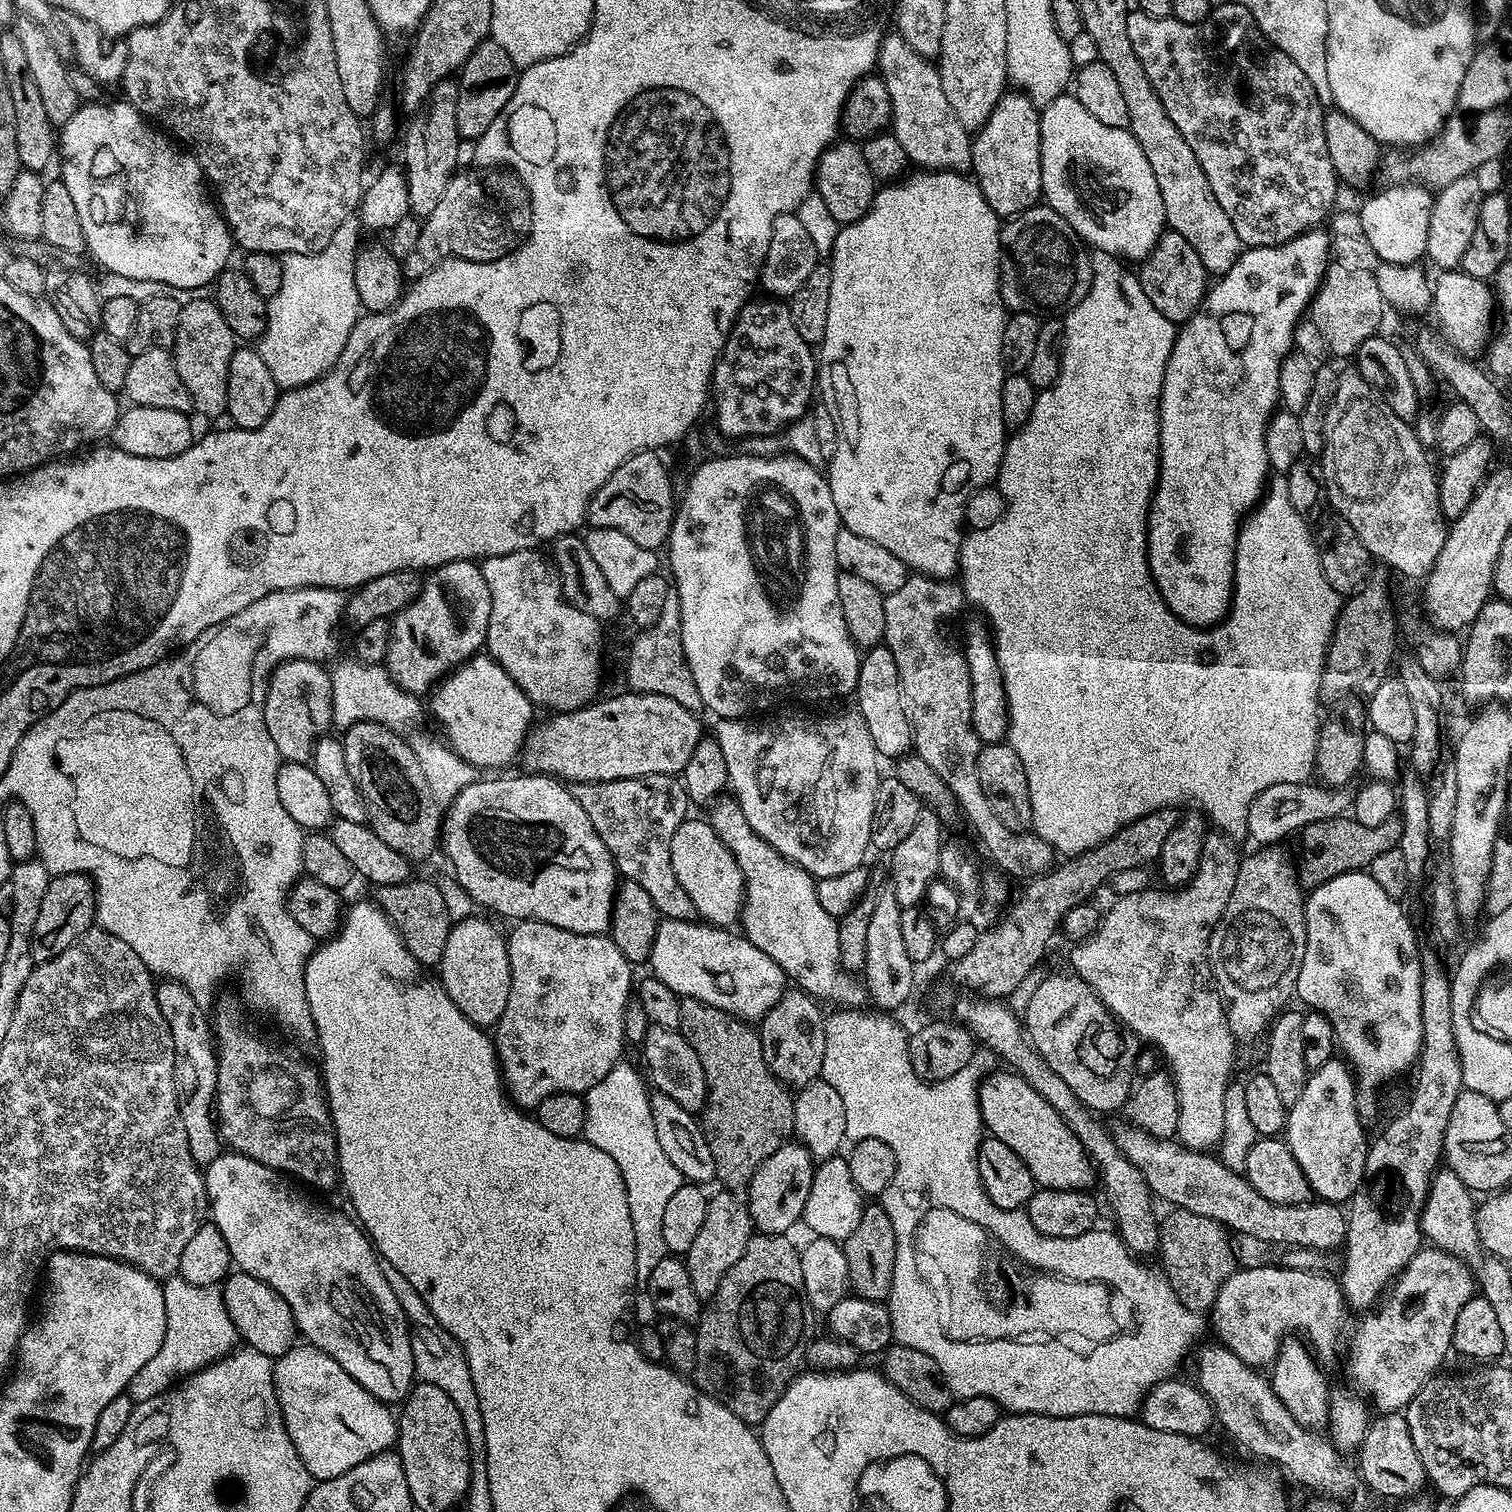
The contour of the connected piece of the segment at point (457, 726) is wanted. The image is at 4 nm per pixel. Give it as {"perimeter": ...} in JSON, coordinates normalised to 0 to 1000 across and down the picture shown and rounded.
{"perimeter":[[[322,433],[312,434],[308,439],[297,444],[290,452],[288,453],[285,460],[286,474],[294,481],[293,489],[309,505],[315,509],[319,509],[319,508],[333,508],[341,503],[342,505],[347,494],[347,489],[353,479],[353,476],[352,476],[353,466],[349,460],[341,453],[340,448],[337,448],[337,446],[335,446],[335,443],[332,443],[332,440],[329,440],[329,438],[325,434]]]}

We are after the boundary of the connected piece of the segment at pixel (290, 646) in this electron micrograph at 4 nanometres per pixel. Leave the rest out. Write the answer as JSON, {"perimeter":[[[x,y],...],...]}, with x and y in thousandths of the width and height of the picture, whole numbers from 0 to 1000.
{"perimeter":[[[197,388],[194,390],[187,390],[171,396],[163,403],[149,409],[144,414],[139,414],[128,425],[122,426],[116,433],[112,433],[104,439],[83,446],[75,451],[70,451],[59,455],[51,455],[46,458],[33,472],[30,472],[12,491],[9,501],[3,513],[9,522],[9,528],[15,530],[22,540],[24,552],[24,566],[29,571],[32,580],[40,579],[42,577],[55,577],[60,579],[63,586],[63,608],[69,616],[81,620],[98,642],[106,647],[117,648],[131,663],[136,665],[141,663],[140,658],[143,653],[150,646],[157,643],[159,653],[165,663],[168,664],[185,680],[188,680],[198,688],[206,688],[209,679],[202,663],[201,640],[208,629],[208,620],[194,610],[190,601],[190,589],[201,577],[200,560],[202,550],[197,544],[190,538],[184,528],[184,511],[187,501],[179,483],[175,477],[175,462],[177,456],[177,448],[181,443],[188,437],[208,437],[217,438],[222,431],[222,415],[228,407],[229,394],[222,388],[202,389]]]}

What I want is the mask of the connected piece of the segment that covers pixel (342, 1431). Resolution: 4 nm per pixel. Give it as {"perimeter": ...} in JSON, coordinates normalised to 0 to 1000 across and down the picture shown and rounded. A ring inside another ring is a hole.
{"perimeter":[[[206,890],[192,892],[181,901],[180,911],[188,942],[207,979],[224,978],[229,975],[229,972],[234,972],[234,970],[242,967],[242,964],[257,960],[263,954],[263,939],[257,929],[249,926],[237,914],[234,914],[234,911],[231,911],[221,898],[218,898],[218,896]]]}

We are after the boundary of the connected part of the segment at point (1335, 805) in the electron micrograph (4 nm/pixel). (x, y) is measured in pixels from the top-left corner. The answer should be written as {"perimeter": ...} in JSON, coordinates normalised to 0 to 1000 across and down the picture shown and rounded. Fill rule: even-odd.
{"perimeter":[[[869,517],[844,518],[828,529],[825,537],[825,552],[833,560],[843,560],[854,550],[860,550],[864,546],[882,542],[891,539],[895,533],[896,524],[894,521],[879,521]]]}

